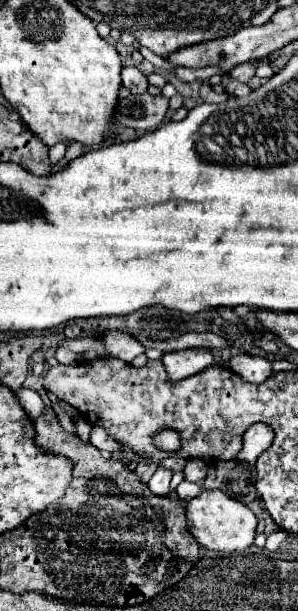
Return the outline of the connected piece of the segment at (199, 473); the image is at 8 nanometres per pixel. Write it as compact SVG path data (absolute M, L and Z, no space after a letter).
M198 459L188 461L188 463L186 463L186 467L184 467L184 479L186 479L186 481L200 483L200 481L204 479L206 471L208 471L208 465L206 465L204 461L198 461Z

